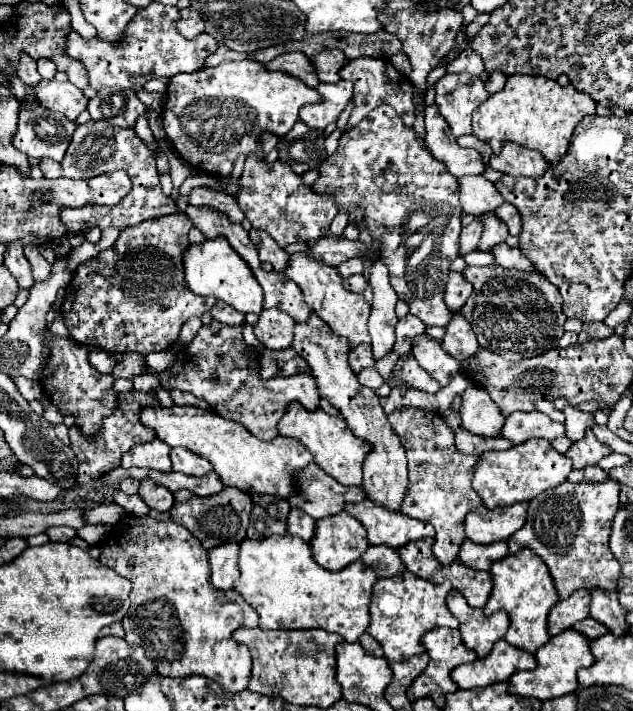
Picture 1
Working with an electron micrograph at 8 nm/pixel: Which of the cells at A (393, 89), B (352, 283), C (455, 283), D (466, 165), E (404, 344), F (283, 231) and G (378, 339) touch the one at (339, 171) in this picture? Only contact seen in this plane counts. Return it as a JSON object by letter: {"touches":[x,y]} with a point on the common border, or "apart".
{"A":{"touches":[393,109]},"B":"apart","C":{"touches":[443,294]},"D":{"touches":[438,158]},"E":{"touches":[418,318]},"F":{"touches":[327,192]},"G":{"touches":[388,278]}}

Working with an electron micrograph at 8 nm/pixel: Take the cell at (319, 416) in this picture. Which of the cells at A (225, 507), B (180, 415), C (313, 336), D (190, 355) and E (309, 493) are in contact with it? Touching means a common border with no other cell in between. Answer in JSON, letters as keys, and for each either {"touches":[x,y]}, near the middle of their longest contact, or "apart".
{"A":"apart","B":{"touches":[301,443]},"C":{"touches":[357,438]},"D":{"touches":[285,408]},"E":{"touches":[333,476]}}

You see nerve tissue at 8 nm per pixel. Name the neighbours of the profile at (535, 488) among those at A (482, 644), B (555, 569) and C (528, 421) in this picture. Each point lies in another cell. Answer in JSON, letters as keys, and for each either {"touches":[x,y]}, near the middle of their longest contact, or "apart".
{"A":"apart","B":{"touches":[546,490]},"C":{"touches":[530,439]}}

